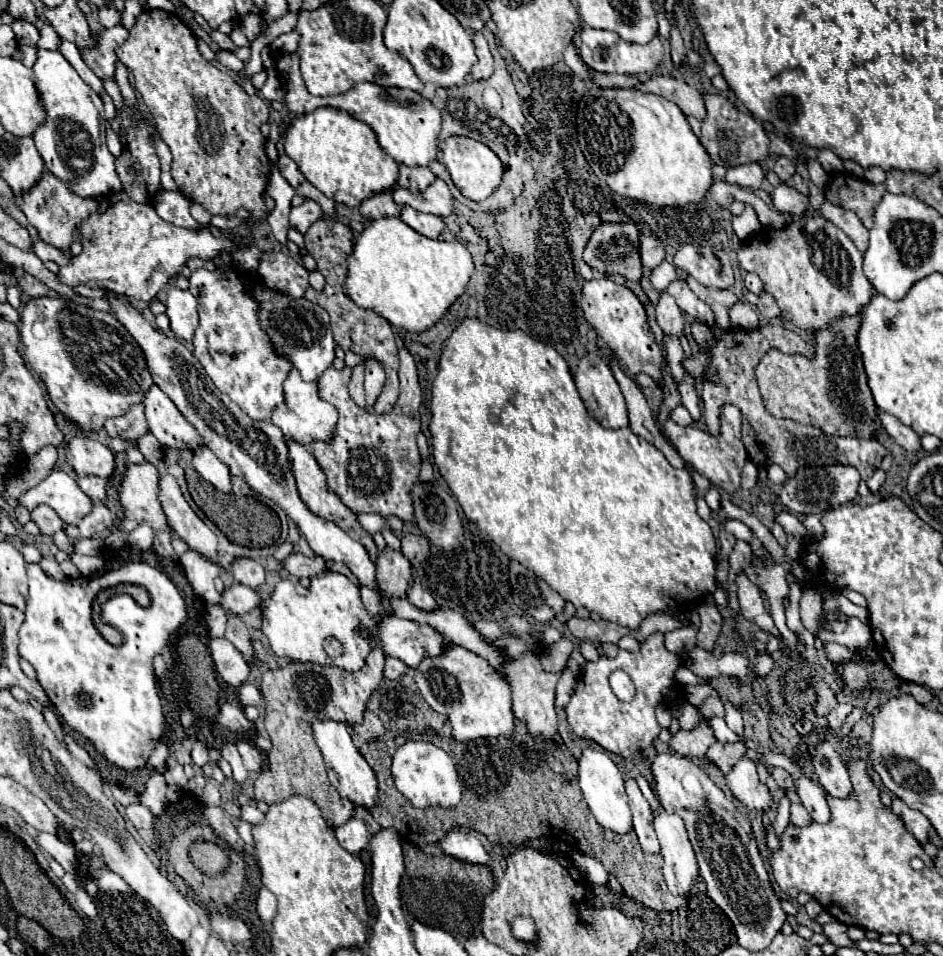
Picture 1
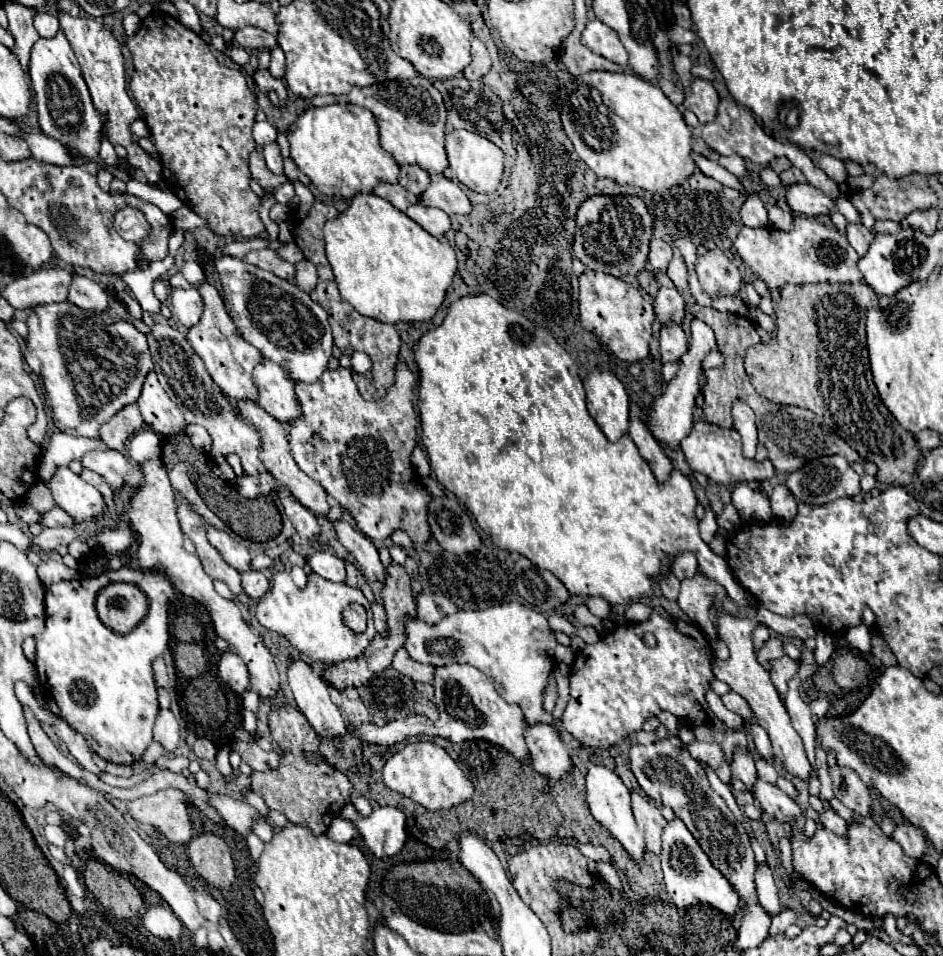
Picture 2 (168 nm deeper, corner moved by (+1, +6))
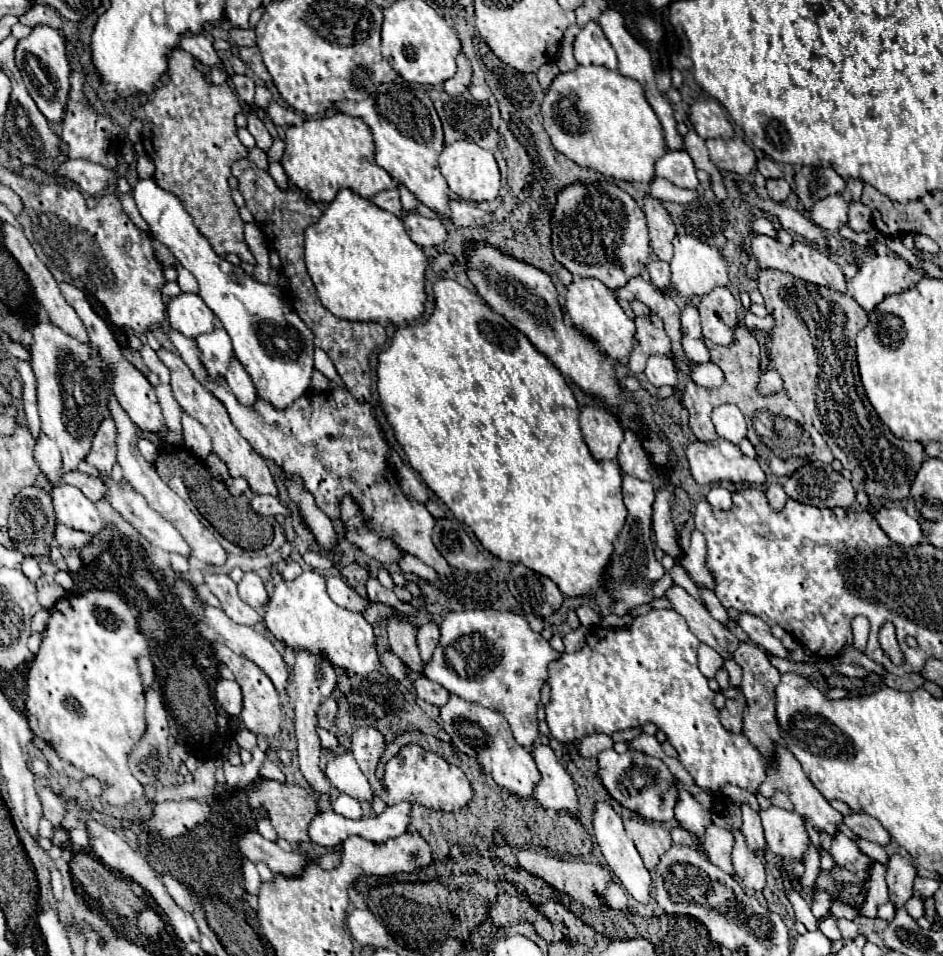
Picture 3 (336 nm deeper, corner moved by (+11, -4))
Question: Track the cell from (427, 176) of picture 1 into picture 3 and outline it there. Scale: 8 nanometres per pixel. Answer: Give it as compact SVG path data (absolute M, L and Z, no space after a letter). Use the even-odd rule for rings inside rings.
M399 185L399 191L401 191L401 203L403 203L403 209L405 211L413 211L415 207L417 207L417 199L415 199L415 195L407 189L407 187L403 187L403 185Z

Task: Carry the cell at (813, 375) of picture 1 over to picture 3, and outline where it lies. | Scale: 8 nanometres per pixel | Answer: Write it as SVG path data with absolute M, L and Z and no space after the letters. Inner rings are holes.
M759 269L757 285L759 285L759 293L765 299L767 311L775 317L775 327L771 331L773 335L771 357L775 369L783 377L783 389L795 401L805 421L811 423L823 435L833 457L839 459L843 467L851 471L851 483L855 491L865 491L871 497L889 499L889 501L907 499L911 483L921 463L925 461L925 449L921 443L897 439L879 419L879 415L875 413L863 391L855 361L855 335L867 325L867 313L847 293L831 291L827 287L817 287L813 283L807 283L789 273L781 273L777 269Z

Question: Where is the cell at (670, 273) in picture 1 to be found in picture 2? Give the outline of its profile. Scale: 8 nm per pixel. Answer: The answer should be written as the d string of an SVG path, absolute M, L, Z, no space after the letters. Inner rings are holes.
M681 257L671 259L671 263L667 267L667 277L675 283L675 287L681 293L689 293L689 289L687 289L687 265L685 265L685 261Z

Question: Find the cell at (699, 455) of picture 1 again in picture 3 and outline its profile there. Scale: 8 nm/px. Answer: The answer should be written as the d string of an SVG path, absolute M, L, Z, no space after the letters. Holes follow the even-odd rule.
M721 437L715 439L713 443L695 441L695 443L687 445L685 453L687 453L689 465L691 465L691 473L699 485L709 485L715 481L731 481L731 483L745 483L745 485L755 485L755 483L763 485L765 483L765 473L763 473L759 461L743 455L737 445L733 445Z

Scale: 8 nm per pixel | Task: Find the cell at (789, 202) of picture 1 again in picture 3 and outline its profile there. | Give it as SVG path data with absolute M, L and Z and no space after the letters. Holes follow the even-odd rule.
M840 194L829 195L829 199L821 199L821 203L817 203L813 211L805 211L805 215L819 227L823 227L828 235L835 237L837 229L847 225L848 207Z

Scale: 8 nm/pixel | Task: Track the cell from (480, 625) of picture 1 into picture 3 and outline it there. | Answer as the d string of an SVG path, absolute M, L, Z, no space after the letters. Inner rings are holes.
M425 623L417 629L417 645L421 651L421 659L425 663L431 661L437 643L439 643L439 627L435 623Z

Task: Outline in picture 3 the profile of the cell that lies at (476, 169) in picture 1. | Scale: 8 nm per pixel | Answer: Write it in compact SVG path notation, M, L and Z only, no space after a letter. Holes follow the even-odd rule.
M455 141L451 145L445 145L445 149L439 157L439 167L441 167L441 173L443 173L449 189L465 201L475 201L475 203L493 201L499 193L501 175L499 175L497 161L495 161L491 151L479 147L477 143Z

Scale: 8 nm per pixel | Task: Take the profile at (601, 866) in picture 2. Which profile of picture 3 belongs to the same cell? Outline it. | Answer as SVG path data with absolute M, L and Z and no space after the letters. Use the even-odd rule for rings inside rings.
M615 881L609 885L605 899L607 899L607 905L609 905L611 909L619 909L619 911L627 909L627 895L625 895L623 887L621 887L619 883L615 883Z

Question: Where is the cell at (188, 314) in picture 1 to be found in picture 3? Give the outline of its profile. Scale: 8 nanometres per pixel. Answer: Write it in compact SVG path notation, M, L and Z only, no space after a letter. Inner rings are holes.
M181 293L179 297L173 297L167 303L167 317L169 325L187 337L211 333L219 325L205 301L193 293Z

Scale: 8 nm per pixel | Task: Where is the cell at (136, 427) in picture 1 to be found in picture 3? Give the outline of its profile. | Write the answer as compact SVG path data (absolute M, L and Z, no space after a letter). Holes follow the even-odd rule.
M109 417L103 419L101 427L93 437L91 451L85 457L85 461L97 467L101 473L109 473L111 467L115 465L115 457L117 457L117 447L113 447L115 433L117 433L117 427L113 427L113 421Z

